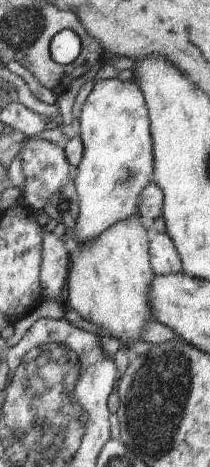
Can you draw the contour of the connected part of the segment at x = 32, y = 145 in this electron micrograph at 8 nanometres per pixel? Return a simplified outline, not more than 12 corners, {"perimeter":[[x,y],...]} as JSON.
{"perimeter":[[26,140],[23,204],[44,211],[71,181],[63,148]]}

